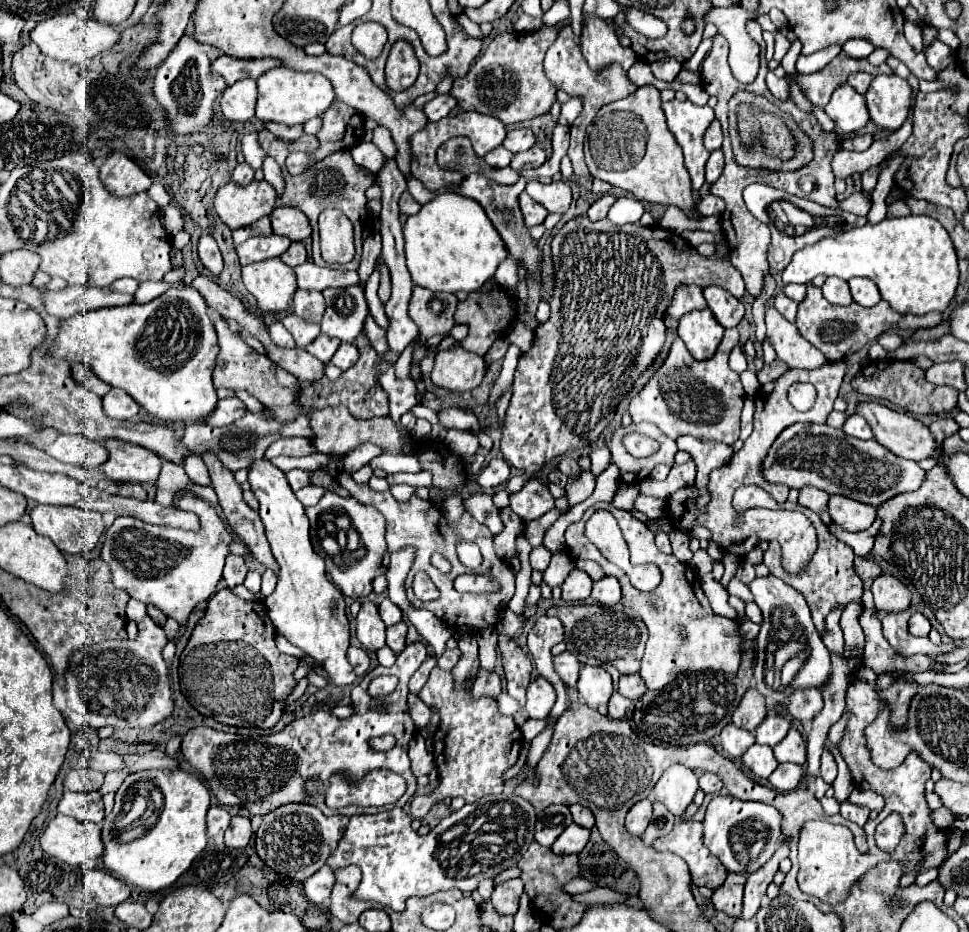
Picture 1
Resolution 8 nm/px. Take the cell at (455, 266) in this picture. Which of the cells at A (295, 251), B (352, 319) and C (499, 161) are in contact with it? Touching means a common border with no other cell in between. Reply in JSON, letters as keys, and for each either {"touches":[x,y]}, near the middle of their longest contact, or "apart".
{"A":"apart","B":"apart","C":"apart"}

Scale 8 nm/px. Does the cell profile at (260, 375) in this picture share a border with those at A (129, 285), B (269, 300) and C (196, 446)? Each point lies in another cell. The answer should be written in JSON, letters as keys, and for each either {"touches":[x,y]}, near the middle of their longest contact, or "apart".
{"A":"apart","B":"apart","C":{"touches":[283,421]}}

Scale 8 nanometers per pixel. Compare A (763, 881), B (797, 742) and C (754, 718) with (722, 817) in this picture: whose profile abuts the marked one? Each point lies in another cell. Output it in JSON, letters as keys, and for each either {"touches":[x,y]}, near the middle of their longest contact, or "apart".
{"A":{"touches":[766,862]},"B":"apart","C":"apart"}

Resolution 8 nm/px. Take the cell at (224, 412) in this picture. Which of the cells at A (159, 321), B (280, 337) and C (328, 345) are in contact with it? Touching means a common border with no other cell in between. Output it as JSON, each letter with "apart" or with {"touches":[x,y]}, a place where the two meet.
{"A":{"touches":[211,411]},"B":"apart","C":"apart"}

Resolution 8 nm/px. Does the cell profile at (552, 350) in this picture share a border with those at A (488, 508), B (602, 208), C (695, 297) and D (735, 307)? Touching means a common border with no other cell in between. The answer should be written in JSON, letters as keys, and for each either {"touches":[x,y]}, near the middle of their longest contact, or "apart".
{"A":{"touches":[494,503]},"B":{"touches":[595,220]},"C":{"touches":[675,289]},"D":{"touches":[722,289]}}

